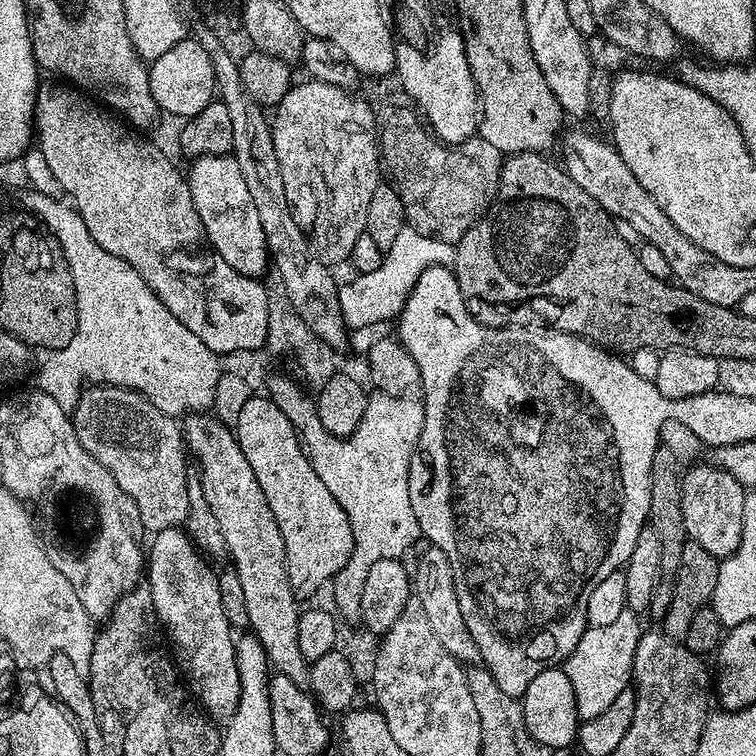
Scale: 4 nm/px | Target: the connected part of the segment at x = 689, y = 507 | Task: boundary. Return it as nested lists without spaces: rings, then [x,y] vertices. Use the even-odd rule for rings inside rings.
[[[708,464],[701,468],[689,467],[683,473],[680,481],[682,517],[687,539],[702,546],[702,550],[706,550],[711,556],[723,558],[734,554],[734,550],[738,550],[738,542],[742,542],[746,489],[743,484],[738,483],[734,474]]]

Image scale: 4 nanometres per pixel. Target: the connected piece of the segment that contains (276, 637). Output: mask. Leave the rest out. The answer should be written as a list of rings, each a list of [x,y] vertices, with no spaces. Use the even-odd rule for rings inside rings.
[[[194,411],[183,417],[182,435],[191,459],[193,456],[197,466],[200,467],[198,479],[202,492],[210,506],[210,514],[214,514],[214,519],[218,522],[218,530],[224,539],[231,567],[235,568],[239,580],[242,581],[242,591],[244,591],[246,607],[250,613],[248,628],[251,635],[255,636],[262,650],[266,650],[269,665],[279,675],[290,678],[295,684],[307,685],[310,661],[299,649],[298,622],[302,608],[301,605],[296,605],[298,597],[290,586],[286,566],[286,542],[282,542],[282,530],[278,530],[274,510],[270,510],[270,502],[266,502],[266,494],[262,494],[262,486],[258,486],[258,478],[254,478],[254,470],[250,470],[250,462],[246,462],[246,454],[242,454],[238,446],[235,431],[215,414]]]

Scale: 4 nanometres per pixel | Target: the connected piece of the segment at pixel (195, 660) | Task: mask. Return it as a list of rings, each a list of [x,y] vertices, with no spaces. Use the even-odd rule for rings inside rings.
[[[183,527],[162,530],[151,537],[150,547],[146,552],[146,586],[154,598],[154,610],[160,615],[161,625],[166,629],[167,639],[178,660],[180,655],[179,663],[182,665],[182,672],[191,695],[213,721],[227,722],[234,718],[234,710],[238,710],[240,693],[236,640],[234,629],[228,625],[226,613],[222,611],[222,598],[218,595],[217,569],[214,570],[211,566],[213,567],[196,549]]]

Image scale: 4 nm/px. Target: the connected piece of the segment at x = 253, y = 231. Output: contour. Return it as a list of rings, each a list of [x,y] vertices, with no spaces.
[[[232,154],[198,156],[191,164],[192,169],[186,172],[190,198],[194,198],[194,210],[198,210],[198,218],[212,248],[222,254],[222,258],[230,267],[238,270],[238,274],[263,277],[270,268],[270,251],[240,165]]]

